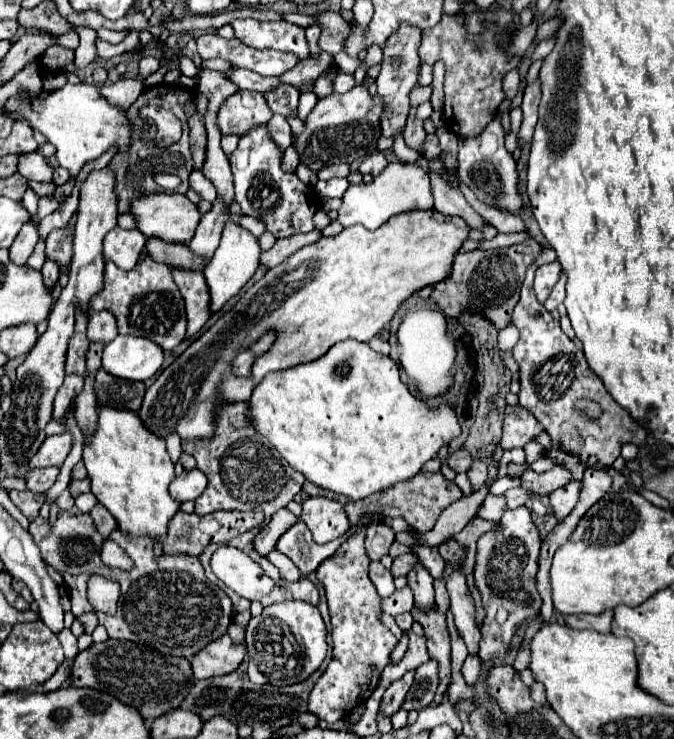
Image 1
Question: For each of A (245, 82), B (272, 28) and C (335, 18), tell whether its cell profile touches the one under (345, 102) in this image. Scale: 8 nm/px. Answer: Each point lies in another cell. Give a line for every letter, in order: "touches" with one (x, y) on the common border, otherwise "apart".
A: apart
B: apart
C: apart

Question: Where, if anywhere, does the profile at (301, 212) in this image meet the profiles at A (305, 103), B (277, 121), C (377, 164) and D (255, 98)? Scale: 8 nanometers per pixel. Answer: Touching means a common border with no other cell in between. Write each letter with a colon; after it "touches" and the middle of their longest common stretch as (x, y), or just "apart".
A: apart
B: touches (271, 140)
C: apart
D: touches (252, 129)

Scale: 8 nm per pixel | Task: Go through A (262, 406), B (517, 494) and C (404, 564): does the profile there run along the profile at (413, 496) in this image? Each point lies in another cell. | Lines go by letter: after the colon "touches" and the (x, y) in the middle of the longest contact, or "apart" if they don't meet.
A: touches (376, 491)
B: apart
C: apart

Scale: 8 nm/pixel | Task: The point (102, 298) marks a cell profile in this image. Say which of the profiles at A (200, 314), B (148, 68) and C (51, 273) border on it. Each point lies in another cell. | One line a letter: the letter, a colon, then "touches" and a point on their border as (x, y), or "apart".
A: touches (182, 298)
B: apart
C: apart

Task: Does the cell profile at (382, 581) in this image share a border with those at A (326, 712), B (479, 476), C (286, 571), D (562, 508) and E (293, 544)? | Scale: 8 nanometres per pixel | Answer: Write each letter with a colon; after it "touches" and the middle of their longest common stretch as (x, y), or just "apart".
A: touches (371, 581)
B: apart
C: apart
D: apart
E: apart

